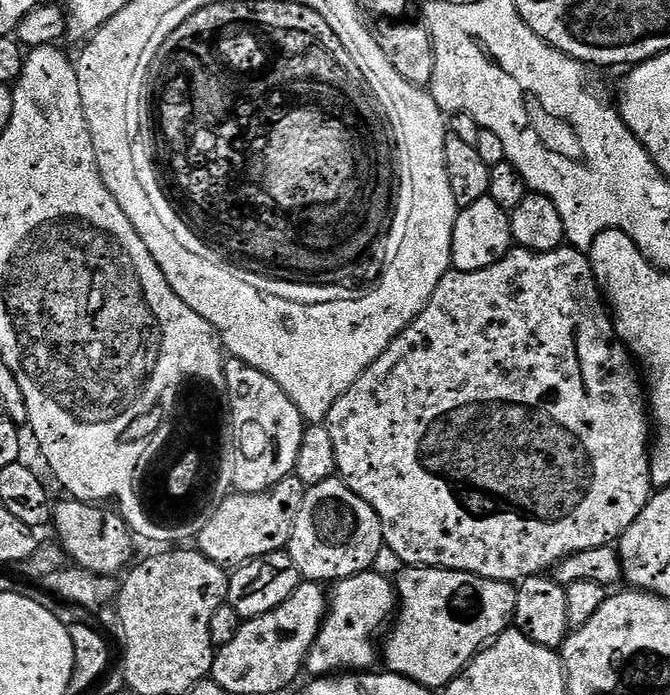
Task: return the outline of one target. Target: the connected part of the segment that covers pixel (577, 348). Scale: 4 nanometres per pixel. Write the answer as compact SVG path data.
M561 246L561 247L558 247L558 248L556 248L556 249L554 249L554 250L553 250L553 251L552 251L552 252L531 252L531 251L529 251L529 250L527 250L527 249L526 249L526 248L524 248L524 247L517 247L517 248L516 248L516 249L515 249L515 250L512 250L512 251L509 251L509 253L508 253L508 255L507 255L507 256L505 256L505 257L504 257L504 259L503 259L503 260L499 260L499 261L498 261L498 262L494 262L494 266L486 266L486 270L474 270L474 271L473 271L473 272L457 272L457 271L455 271L455 270L450 270L450 271L448 271L448 272L447 272L447 273L446 273L446 274L445 274L445 275L444 275L444 277L443 277L443 278L442 278L442 282L438 282L438 286L437 286L437 287L436 287L436 289L435 289L435 290L434 290L434 294L433 294L433 295L432 295L432 297L431 297L431 298L430 298L430 302L429 302L429 303L428 303L428 304L427 304L427 305L426 305L426 307L425 307L425 308L424 308L424 309L423 309L423 310L422 310L422 314L418 314L418 318L417 318L417 319L416 319L416 320L415 320L415 321L414 321L414 322L410 322L410 326L406 326L406 330L402 330L402 334L401 334L401 335L400 335L400 337L399 337L399 338L398 338L398 339L397 339L397 340L395 340L395 341L394 341L394 342L393 342L393 344L392 344L392 345L390 345L390 347L388 347L388 349L387 349L387 350L385 350L385 352L384 352L384 353L382 353L382 355L380 355L380 356L379 356L379 358L378 358L378 359L376 359L376 361L375 361L375 362L374 362L374 363L372 363L372 364L371 364L371 365L370 365L370 367L369 367L369 368L367 368L367 370L366 370L366 371L364 371L364 373L363 373L363 374L362 374L362 375L360 375L360 377L358 377L358 379L356 379L356 381L355 381L355 382L354 382L354 386L350 386L350 390L346 390L346 394L342 394L342 398L338 398L338 402L334 402L334 406L333 406L333 407L332 407L332 408L331 408L331 410L330 410L330 411L328 411L328 419L327 419L327 423L328 423L328 424L329 424L329 425L330 425L330 427L331 427L331 430L332 430L332 437L333 437L333 438L334 438L334 448L335 448L335 450L336 450L336 471L337 471L337 473L338 473L338 476L339 476L339 479L341 479L341 480L343 480L343 482L344 482L344 485L345 485L345 486L347 486L347 487L348 487L348 488L349 488L349 489L350 489L350 490L354 490L354 494L358 494L358 498L362 498L362 499L363 499L363 500L365 500L365 502L367 502L367 504L368 504L368 505L369 505L369 506L371 506L371 507L372 507L372 509L374 509L374 510L375 510L375 512L376 512L376 513L377 513L377 514L378 514L378 518L379 518L379 519L380 519L380 525L381 525L381 526L382 526L382 534L383 534L383 535L384 535L384 542L385 542L385 545L386 545L386 548L387 548L387 551L389 551L389 550L390 550L390 551L392 551L392 552L393 552L393 554L394 554L394 555L396 555L396 556L397 556L397 558L398 558L398 559L400 559L400 560L401 560L401 561L400 561L400 562L399 562L399 563L400 563L400 564L401 564L401 565L404 565L404 566L415 566L415 567L418 567L418 568L449 568L449 569L450 569L450 570L458 570L458 571L459 571L459 572L469 572L469 573L470 573L470 574L478 574L478 575L479 575L479 576L481 576L481 577L482 577L482 578L494 578L494 579L495 579L495 580L507 580L507 581L509 581L509 582L519 582L519 581L521 581L521 580L525 580L525 578L527 578L527 577L528 577L528 576L539 576L539 575L541 575L541 574L544 574L544 573L547 573L547 572L548 572L548 571L549 571L549 570L552 570L552 569L555 569L555 567L556 567L556 565L557 565L557 564L559 564L559 563L560 563L560 561L561 561L561 560L564 560L564 559L566 559L566 557L568 557L568 556L569 556L569 555L570 555L570 554L578 554L578 553L579 553L579 552L581 552L581 551L582 551L582 550L594 550L594 549L595 549L595 548L597 548L597 547L598 547L598 546L609 546L609 545L611 545L611 544L612 544L612 543L613 543L613 542L616 542L616 541L619 541L619 538L620 538L620 535L622 535L622 533L623 533L623 532L624 532L624 531L626 531L626 530L627 530L627 528L628 528L628 527L629 527L629 526L630 526L630 522L634 522L634 518L638 518L638 514L642 514L642 510L643 510L643 509L644 509L644 507L646 507L646 506L647 506L647 504L648 504L648 497L649 497L649 496L651 496L651 495L652 495L652 493L653 493L653 491L654 491L654 489L653 489L653 487L652 487L652 479L651 479L651 478L650 478L650 466L651 466L651 465L652 465L652 462L651 462L651 459L650 459L650 408L649 408L649 405L648 405L648 404L647 404L647 403L646 403L646 388L645 388L645 385L644 385L644 384L643 384L643 383L642 383L642 376L641 376L641 373L640 373L640 372L639 372L639 371L638 371L638 364L637 364L637 361L636 361L636 360L635 360L635 359L634 359L634 357L633 357L633 355L632 355L632 353L631 353L631 352L629 352L629 350L628 350L628 348L627 348L627 347L626 347L626 345L624 345L624 344L623 344L623 342L621 342L621 341L620 341L620 335L618 335L618 334L617 334L617 332L616 332L616 325L615 325L615 323L614 323L614 321L613 321L613 319L612 319L612 314L611 314L611 311L610 311L610 309L609 309L609 307L608 307L608 305L607 305L607 303L606 303L606 301L605 301L605 299L604 299L604 297L603 297L603 295L602 295L602 293L601 293L601 290L600 290L600 288L599 288L599 287L598 287L598 286L597 286L597 284L596 284L596 279L595 279L595 278L594 278L594 270L593 270L593 269L592 269L592 263L591 263L591 262L590 262L590 261L588 261L588 258L587 258L587 255L585 255L585 253L584 253L584 252L583 252L583 251L581 251L581 249L578 249L578 248L574 248L574 247L571 247L571 246Z

